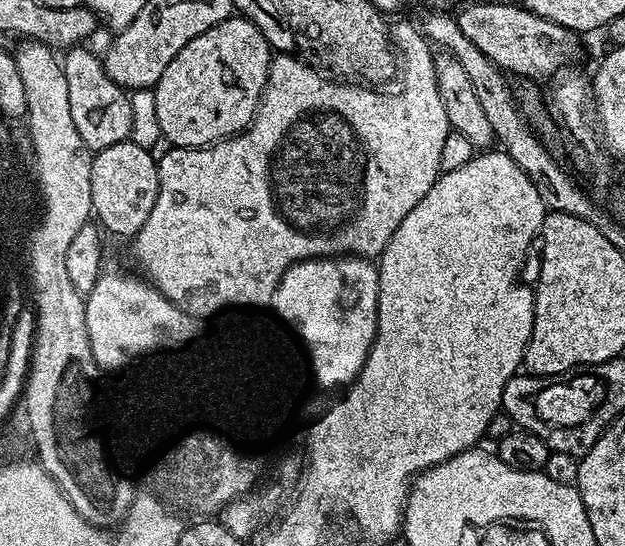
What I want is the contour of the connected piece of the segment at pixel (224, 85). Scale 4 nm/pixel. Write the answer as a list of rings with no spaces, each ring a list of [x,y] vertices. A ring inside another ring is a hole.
[[[229,16],[214,24],[214,28],[202,32],[202,36],[194,36],[194,40],[190,40],[190,44],[186,44],[186,48],[182,48],[182,52],[178,52],[170,64],[166,64],[166,72],[162,72],[156,81],[154,101],[161,135],[169,138],[173,147],[199,148],[247,131],[260,105],[260,95],[264,93],[268,66],[273,57],[273,51],[262,32],[243,16]]]

